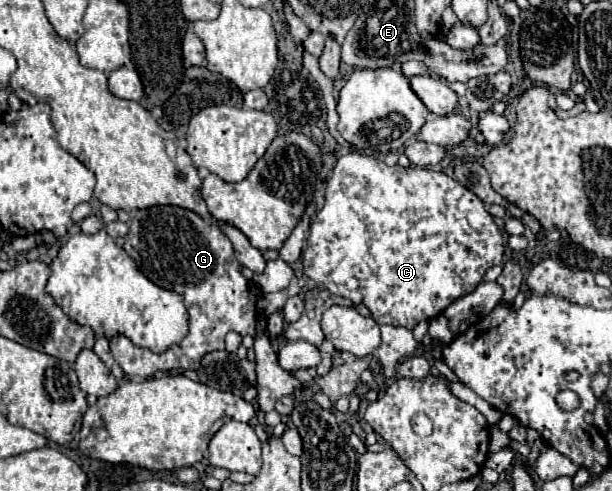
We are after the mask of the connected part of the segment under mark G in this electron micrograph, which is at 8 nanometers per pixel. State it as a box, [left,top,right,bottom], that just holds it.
[110,205,260,379]

